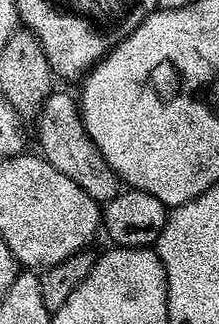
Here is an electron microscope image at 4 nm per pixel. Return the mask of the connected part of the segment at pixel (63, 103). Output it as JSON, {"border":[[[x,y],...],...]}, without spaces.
{"border":[[[59,91],[52,92],[49,98],[44,99],[35,117],[39,133],[40,154],[49,161],[55,169],[76,181],[85,193],[98,203],[112,199],[119,192],[119,178],[111,166],[104,161],[103,155],[96,148],[95,143],[87,136],[84,129],[78,102],[74,96],[69,97]]]}

